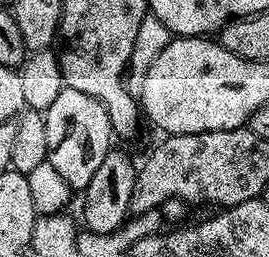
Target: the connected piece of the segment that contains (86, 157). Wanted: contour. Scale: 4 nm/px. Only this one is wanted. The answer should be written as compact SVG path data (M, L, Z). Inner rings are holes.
M63 87L43 115L49 152L47 162L70 189L84 191L95 176L95 171L99 170L100 163L113 148L111 142L115 137L106 107L83 91Z

